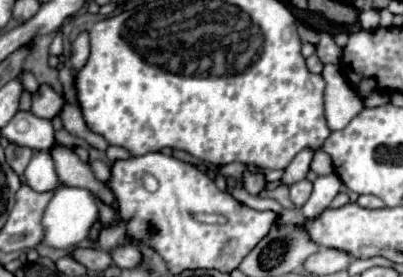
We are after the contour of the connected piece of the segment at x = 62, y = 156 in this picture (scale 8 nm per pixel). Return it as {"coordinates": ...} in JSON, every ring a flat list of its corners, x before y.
{"coordinates":[[55,144,55,146,49,150,49,154,53,156,55,172,57,172,61,184,87,188,87,190,93,192,97,198,101,198,105,204,115,206,115,198,113,198,111,190,93,176,91,166,89,166,87,162,83,162,71,148,67,148,67,146,63,146,63,144]]}

